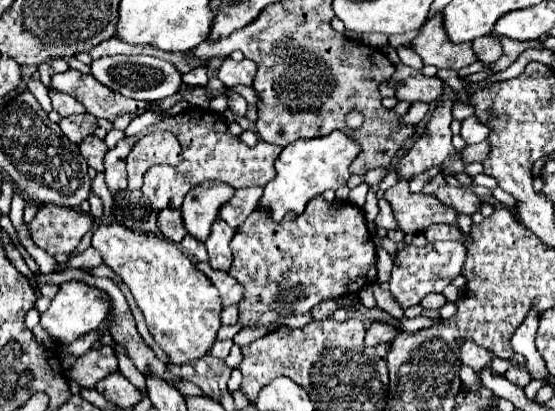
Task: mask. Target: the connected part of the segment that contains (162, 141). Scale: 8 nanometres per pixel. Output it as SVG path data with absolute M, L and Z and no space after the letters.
M156 130L144 136L134 150L128 154L128 190L138 190L142 186L144 172L154 164L172 164L182 162L182 148L174 134Z

